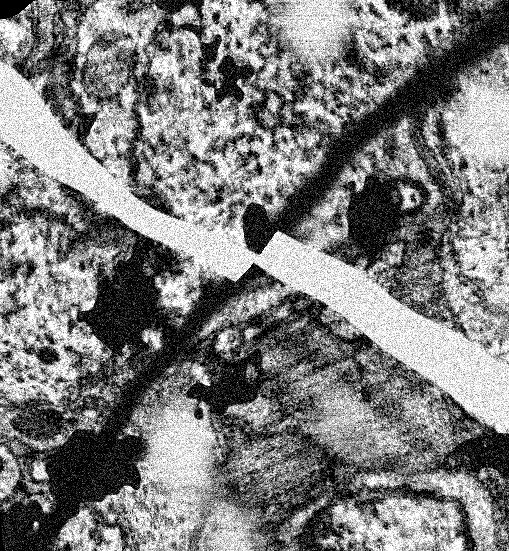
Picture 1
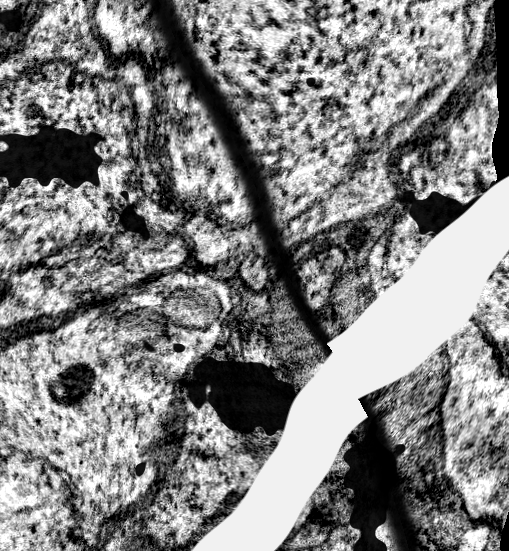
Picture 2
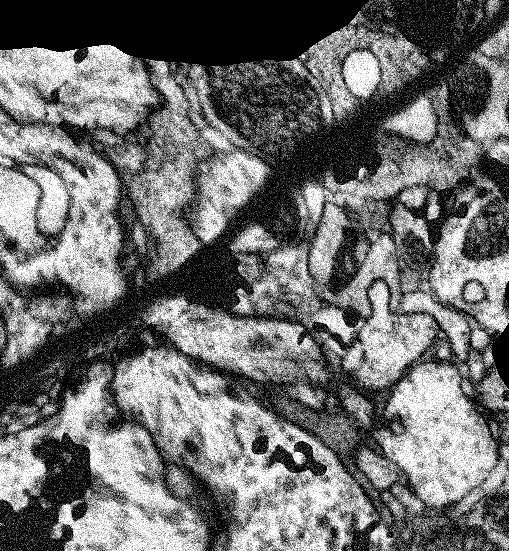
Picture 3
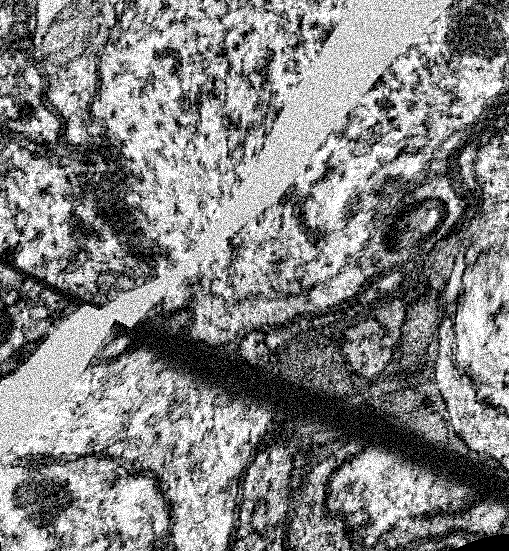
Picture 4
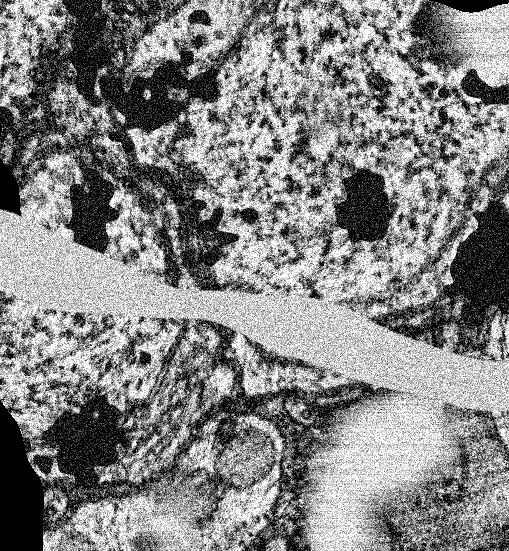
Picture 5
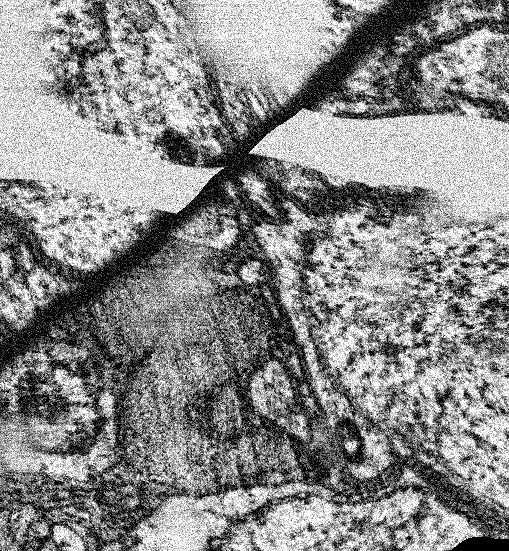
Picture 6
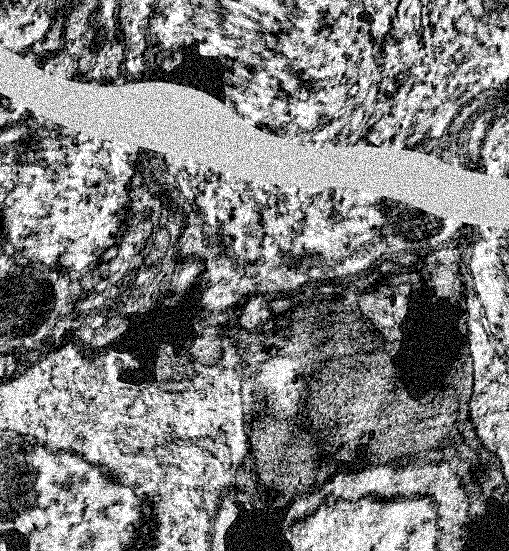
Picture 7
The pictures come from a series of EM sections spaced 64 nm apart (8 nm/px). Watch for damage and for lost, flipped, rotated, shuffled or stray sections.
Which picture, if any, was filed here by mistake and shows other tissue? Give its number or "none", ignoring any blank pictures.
3

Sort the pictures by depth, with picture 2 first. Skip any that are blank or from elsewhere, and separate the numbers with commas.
2, 5, 6, 1, 4, 7

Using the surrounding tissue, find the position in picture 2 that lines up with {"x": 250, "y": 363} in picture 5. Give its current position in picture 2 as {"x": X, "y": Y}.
{"x": 204, "y": 239}

